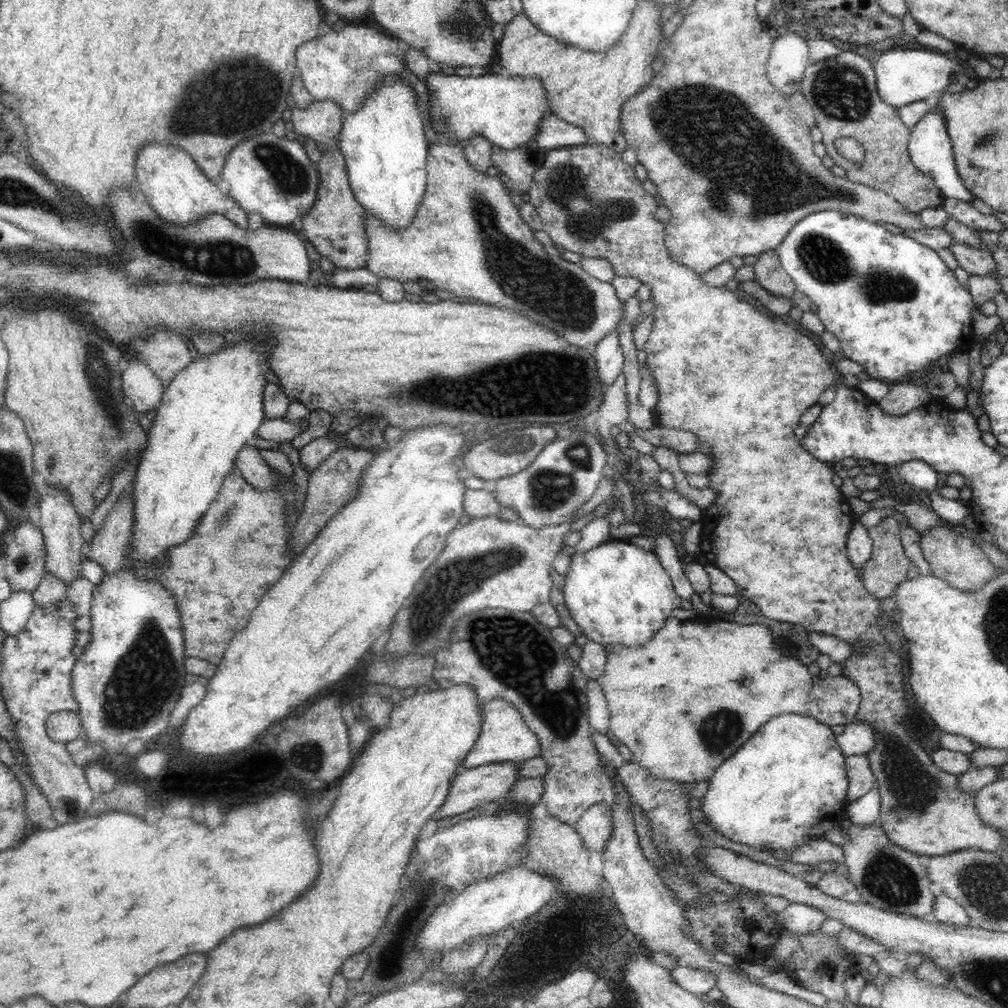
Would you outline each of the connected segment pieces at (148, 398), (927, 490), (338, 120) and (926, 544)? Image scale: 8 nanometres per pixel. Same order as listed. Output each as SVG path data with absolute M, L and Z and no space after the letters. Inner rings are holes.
M129 361L121 379L125 398L138 416L156 412L164 390L160 379L154 376L144 362Z
M908 461L895 467L893 474L899 481L904 481L918 492L924 491L924 498L936 491L938 473L924 461Z
M312 101L308 108L291 110L292 130L298 136L309 137L316 144L339 140L344 114L334 101Z
M948 528L926 531L921 536L920 546L932 567L934 577L946 581L953 589L960 590L960 593L977 593L983 589L984 585L998 576L998 569L992 566L986 554L978 547L978 543L956 535Z

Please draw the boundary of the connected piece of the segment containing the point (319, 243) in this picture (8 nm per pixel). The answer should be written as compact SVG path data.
M328 150L315 164L319 174L317 201L311 206L308 214L301 220L299 232L318 251L321 258L327 258L336 269L358 270L365 268L369 251L368 237L365 231L366 214L358 206L354 193L348 183L346 165L340 150Z

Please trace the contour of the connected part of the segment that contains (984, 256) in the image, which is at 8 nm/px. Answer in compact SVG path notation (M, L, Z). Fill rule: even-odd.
M952 242L948 247L956 259L957 266L969 276L984 276L994 270L994 257L990 251L980 251L956 242Z

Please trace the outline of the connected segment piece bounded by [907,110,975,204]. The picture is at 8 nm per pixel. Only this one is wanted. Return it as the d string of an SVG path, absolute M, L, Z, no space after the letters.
M928 111L914 128L908 141L908 157L910 164L916 167L918 172L926 175L938 187L940 194L946 199L959 200L968 204L975 199L970 191L966 190L958 171L956 170L955 154L953 152L950 137L946 133L942 111Z

